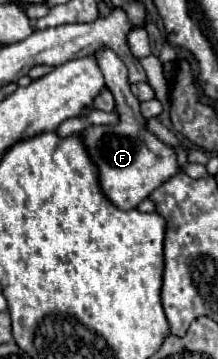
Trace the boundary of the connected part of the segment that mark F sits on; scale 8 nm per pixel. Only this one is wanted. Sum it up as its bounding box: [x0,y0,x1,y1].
[83,49,179,209]

